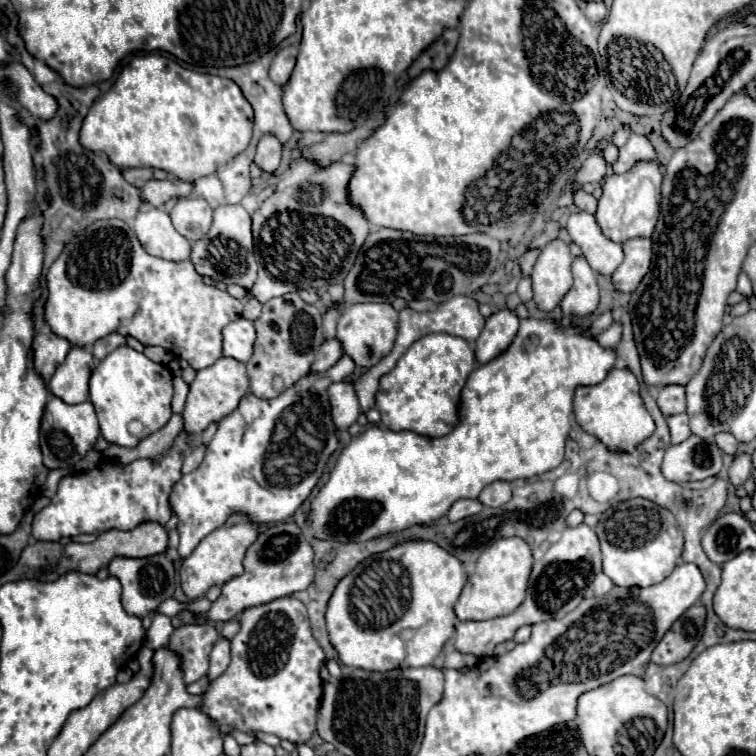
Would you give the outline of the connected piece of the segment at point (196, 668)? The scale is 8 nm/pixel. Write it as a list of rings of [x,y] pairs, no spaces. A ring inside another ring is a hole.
[[[184,625],[176,629],[172,637],[186,637],[180,645],[182,671],[186,685],[192,685],[208,671],[210,651],[216,645],[218,633],[212,625]]]

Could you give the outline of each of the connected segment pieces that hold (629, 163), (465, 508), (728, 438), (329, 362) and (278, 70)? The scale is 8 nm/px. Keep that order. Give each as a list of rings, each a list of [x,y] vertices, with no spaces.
[[[630,135],[628,143],[620,149],[620,157],[618,161],[612,165],[616,173],[624,173],[630,171],[636,163],[640,161],[652,161],[656,157],[654,147],[650,145],[650,141],[642,135]]]
[[[460,499],[450,507],[448,519],[450,521],[460,521],[460,519],[464,519],[468,515],[476,515],[480,511],[482,511],[482,505],[476,499]]]
[[[718,433],[716,435],[716,445],[726,453],[726,455],[738,455],[738,447],[740,447],[740,443],[734,439],[734,435],[730,435],[730,433]]]
[[[328,339],[318,351],[318,357],[312,365],[312,371],[328,371],[342,355],[344,355],[342,343],[338,339]]]
[[[282,47],[272,65],[270,65],[270,77],[276,85],[286,85],[286,81],[290,79],[290,73],[294,69],[294,63],[296,63],[296,55],[298,55],[298,47],[292,49],[292,47]]]

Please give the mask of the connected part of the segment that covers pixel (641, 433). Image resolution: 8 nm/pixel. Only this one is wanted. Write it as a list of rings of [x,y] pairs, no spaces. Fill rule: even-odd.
[[[612,369],[608,377],[594,387],[578,387],[574,395],[574,413],[578,425],[600,439],[612,453],[632,453],[656,429],[640,397],[638,379],[630,369]]]

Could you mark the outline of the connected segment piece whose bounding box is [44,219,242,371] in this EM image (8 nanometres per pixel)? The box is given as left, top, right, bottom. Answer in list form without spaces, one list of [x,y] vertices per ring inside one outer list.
[[[120,219],[96,221],[76,235],[48,269],[46,285],[48,299],[44,303],[44,319],[52,333],[68,339],[72,345],[92,347],[98,339],[112,333],[132,335],[142,345],[158,345],[186,359],[196,371],[210,367],[222,357],[222,327],[242,315],[242,301],[206,285],[190,261],[174,263],[148,255],[128,223]]]

